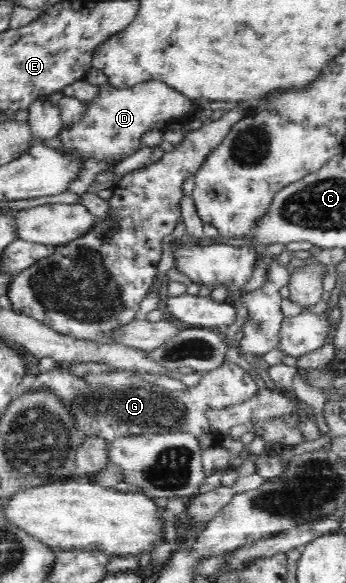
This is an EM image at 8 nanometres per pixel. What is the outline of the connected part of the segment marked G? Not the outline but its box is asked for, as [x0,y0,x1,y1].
[29,361,258,448]

